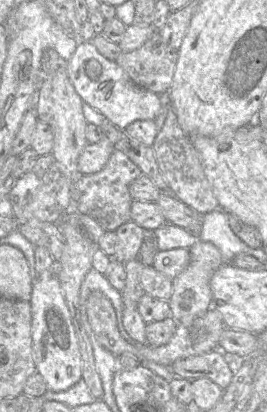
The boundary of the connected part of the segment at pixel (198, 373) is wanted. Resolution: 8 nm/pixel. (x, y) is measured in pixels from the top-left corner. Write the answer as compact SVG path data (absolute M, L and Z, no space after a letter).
M219 351L181 358L170 367L175 377L188 380L208 378L223 391L229 386L235 371Z

